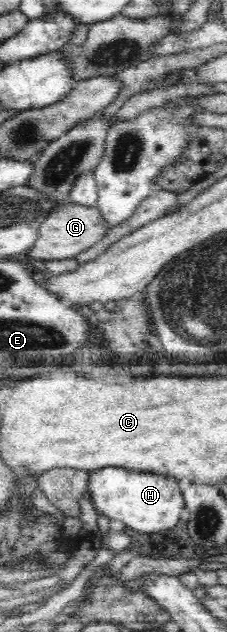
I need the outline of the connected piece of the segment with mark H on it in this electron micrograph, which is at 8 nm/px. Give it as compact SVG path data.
M122 467L89 471L87 492L100 519L120 520L125 526L148 534L176 526L185 507L176 479Z

